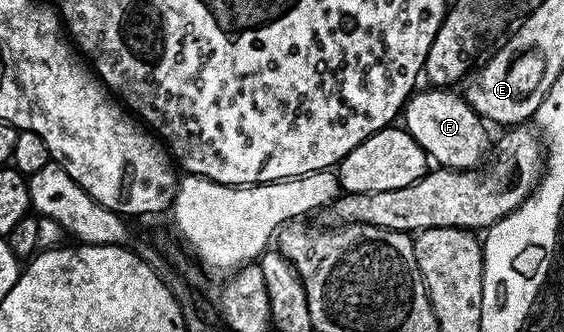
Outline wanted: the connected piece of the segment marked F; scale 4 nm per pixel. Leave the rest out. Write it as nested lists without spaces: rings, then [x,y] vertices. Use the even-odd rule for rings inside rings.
[[[424,87],[416,91],[403,106],[402,127],[426,150],[428,157],[440,168],[477,168],[489,152],[487,128],[482,116],[471,109],[458,91]]]

